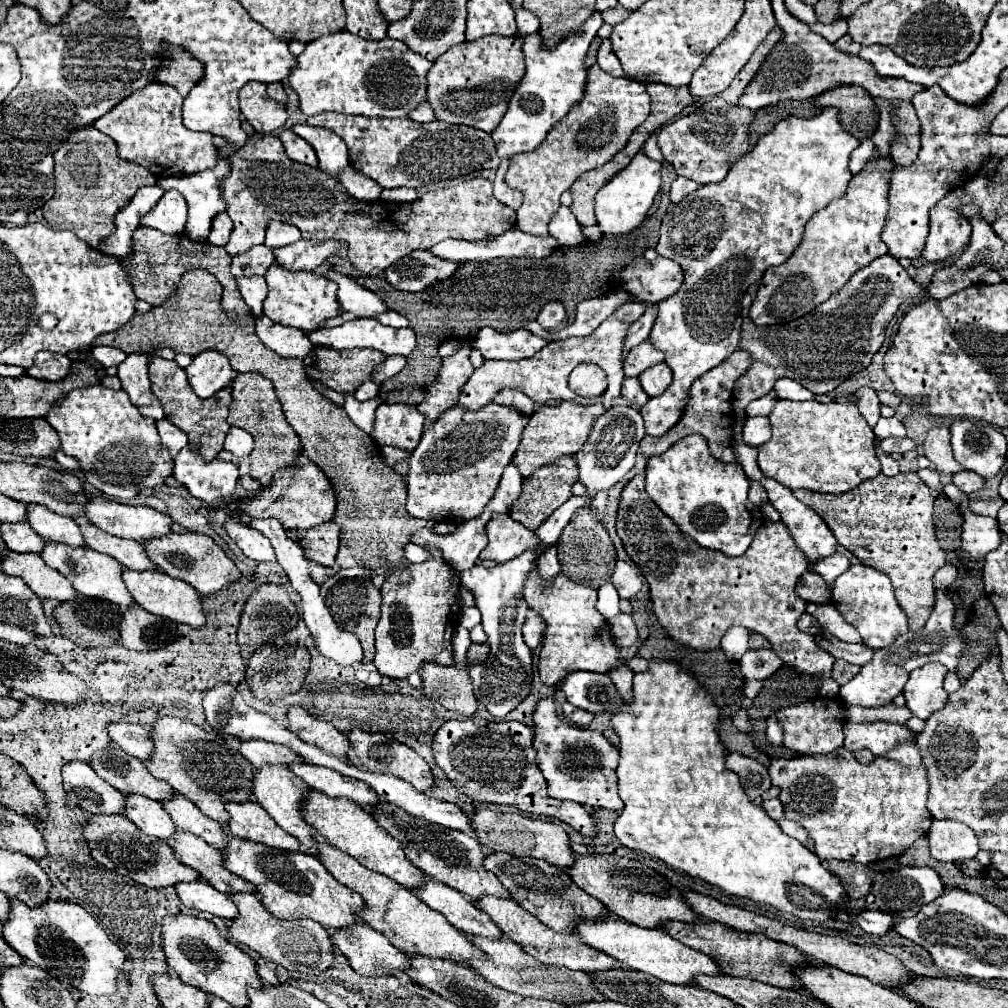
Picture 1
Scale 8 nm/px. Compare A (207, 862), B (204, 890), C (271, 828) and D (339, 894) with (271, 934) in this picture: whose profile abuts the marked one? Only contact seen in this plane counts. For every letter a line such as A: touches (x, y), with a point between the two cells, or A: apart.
A: touches (243, 892)
B: touches (236, 907)
C: apart
D: touches (290, 919)

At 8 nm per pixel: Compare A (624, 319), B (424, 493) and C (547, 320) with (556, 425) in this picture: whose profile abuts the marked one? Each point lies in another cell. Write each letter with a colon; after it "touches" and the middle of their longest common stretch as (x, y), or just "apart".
A: touches (584, 404)
B: touches (521, 438)
C: apart

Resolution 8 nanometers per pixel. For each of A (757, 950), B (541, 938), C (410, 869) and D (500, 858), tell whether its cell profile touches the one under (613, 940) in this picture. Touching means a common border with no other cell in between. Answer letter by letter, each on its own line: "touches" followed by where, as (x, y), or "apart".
A: touches (694, 949)
B: touches (598, 949)
C: apart
D: touches (589, 918)

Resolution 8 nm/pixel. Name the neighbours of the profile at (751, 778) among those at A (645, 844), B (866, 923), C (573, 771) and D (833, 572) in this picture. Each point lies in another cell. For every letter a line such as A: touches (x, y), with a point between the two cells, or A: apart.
A: touches (739, 781)
B: apart
C: apart
D: apart

